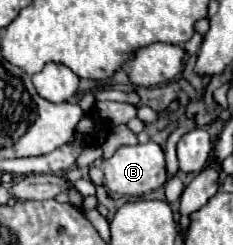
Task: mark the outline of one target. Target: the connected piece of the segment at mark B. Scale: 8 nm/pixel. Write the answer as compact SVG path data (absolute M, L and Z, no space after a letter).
M156 142L136 144L136 146L122 146L116 154L104 162L104 186L120 196L142 196L146 192L158 190L166 184L166 162L164 152Z

